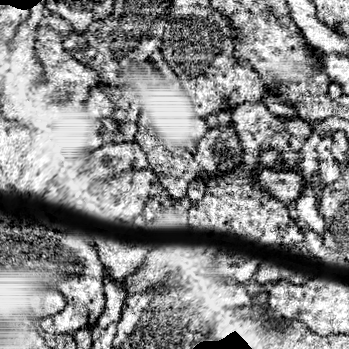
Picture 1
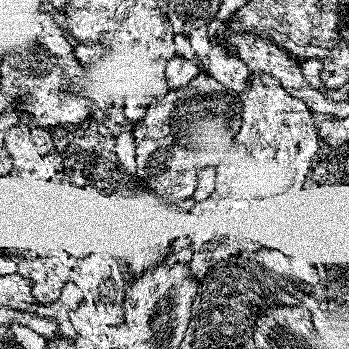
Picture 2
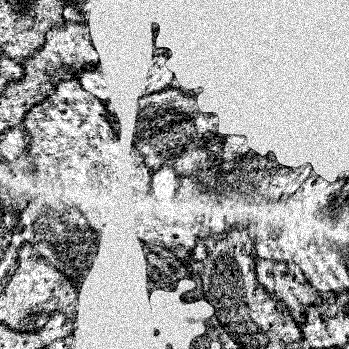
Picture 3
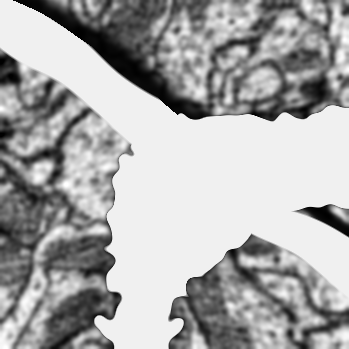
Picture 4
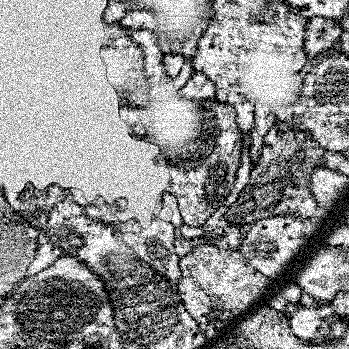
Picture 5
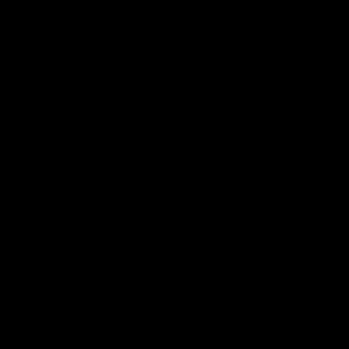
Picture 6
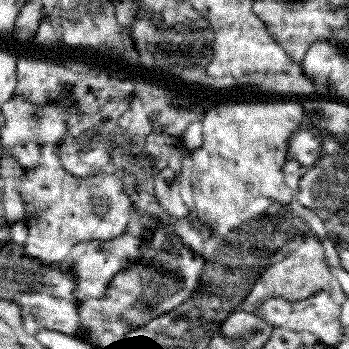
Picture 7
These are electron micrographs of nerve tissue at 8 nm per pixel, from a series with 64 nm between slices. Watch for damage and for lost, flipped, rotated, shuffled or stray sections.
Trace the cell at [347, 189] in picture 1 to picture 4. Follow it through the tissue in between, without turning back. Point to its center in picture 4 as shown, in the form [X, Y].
[17, 213]

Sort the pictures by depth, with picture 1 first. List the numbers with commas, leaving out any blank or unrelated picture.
1, 7, 3, 4, 2, 5

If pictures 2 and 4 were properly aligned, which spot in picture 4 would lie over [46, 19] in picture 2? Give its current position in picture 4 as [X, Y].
[285, 26]

